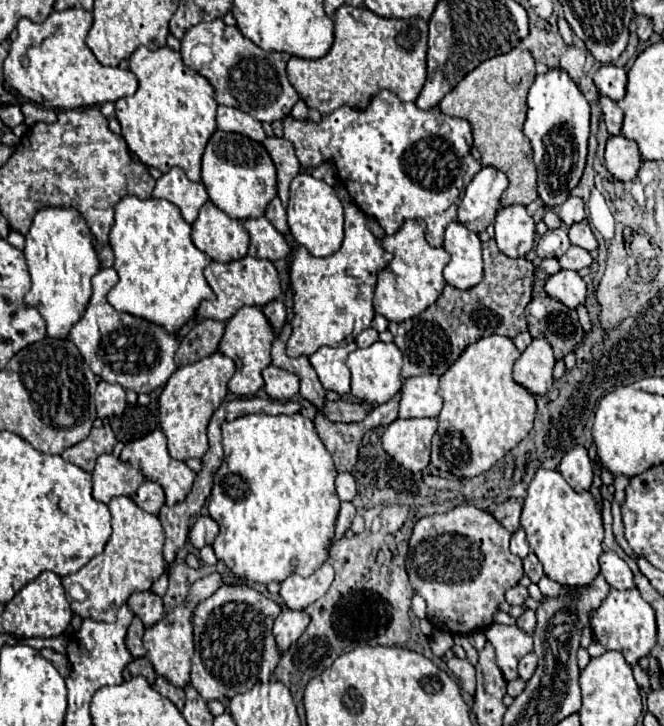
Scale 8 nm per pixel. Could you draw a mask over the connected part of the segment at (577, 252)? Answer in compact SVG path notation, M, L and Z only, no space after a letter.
M570 246L568 252L558 258L558 262L560 262L560 266L562 266L564 270L574 270L574 272L578 272L580 268L592 264L592 256L590 256L590 252L586 252L584 248Z

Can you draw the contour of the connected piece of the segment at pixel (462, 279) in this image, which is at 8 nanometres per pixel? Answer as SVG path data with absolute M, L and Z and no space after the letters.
M454 220L446 228L444 250L450 254L450 262L444 268L446 282L460 290L474 288L482 280L482 248L478 234Z

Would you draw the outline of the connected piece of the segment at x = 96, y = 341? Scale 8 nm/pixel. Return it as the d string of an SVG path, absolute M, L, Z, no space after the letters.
M102 268L92 278L92 298L78 324L70 330L70 340L78 346L84 360L90 364L92 372L110 384L120 384L126 390L134 392L152 392L158 386L164 386L170 374L176 370L174 352L178 348L178 338L168 334L164 328L142 320L132 318L130 314L114 310L106 294L116 284L116 270Z

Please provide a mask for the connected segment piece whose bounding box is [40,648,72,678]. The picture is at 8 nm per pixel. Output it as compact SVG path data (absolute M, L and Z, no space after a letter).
M42 648L40 650L42 652L42 656L46 656L46 660L50 660L52 664L54 664L54 668L58 668L58 672L66 678L68 674L70 674L70 660L66 658L66 654L60 654L60 652L56 652L56 650L52 650L52 648Z

